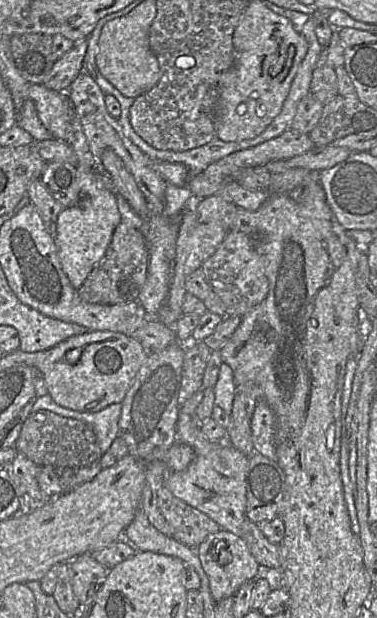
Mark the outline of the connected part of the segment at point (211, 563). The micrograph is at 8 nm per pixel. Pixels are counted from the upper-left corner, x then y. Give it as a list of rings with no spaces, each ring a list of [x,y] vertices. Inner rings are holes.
[[[220,529],[216,533],[209,534],[205,540],[195,548],[195,551],[208,576],[211,594],[215,602],[227,597],[234,597],[242,584],[254,581],[257,578],[259,564],[250,552],[246,542],[240,536],[228,530]],[[219,541],[225,541],[226,547],[217,549]]]

